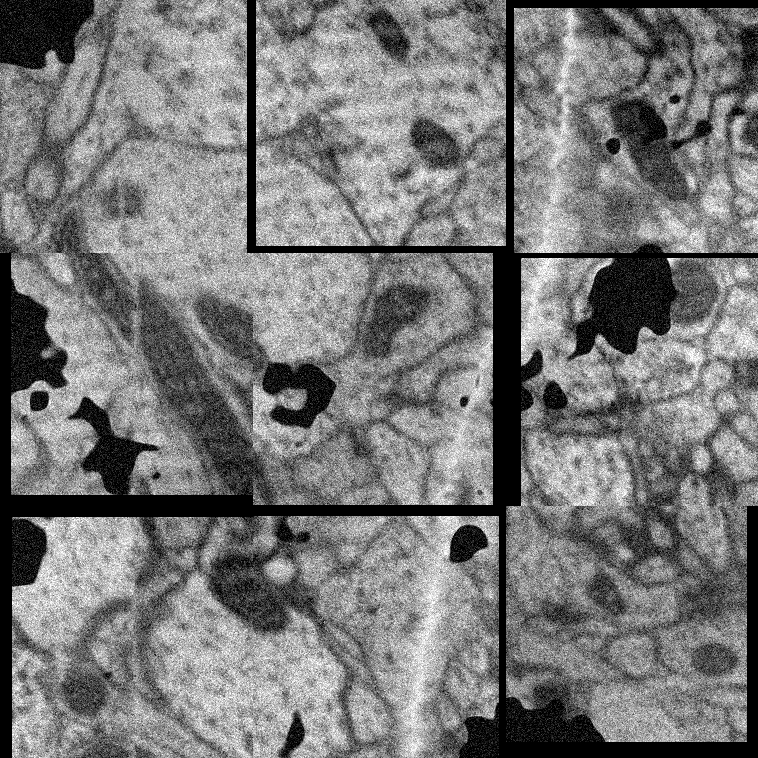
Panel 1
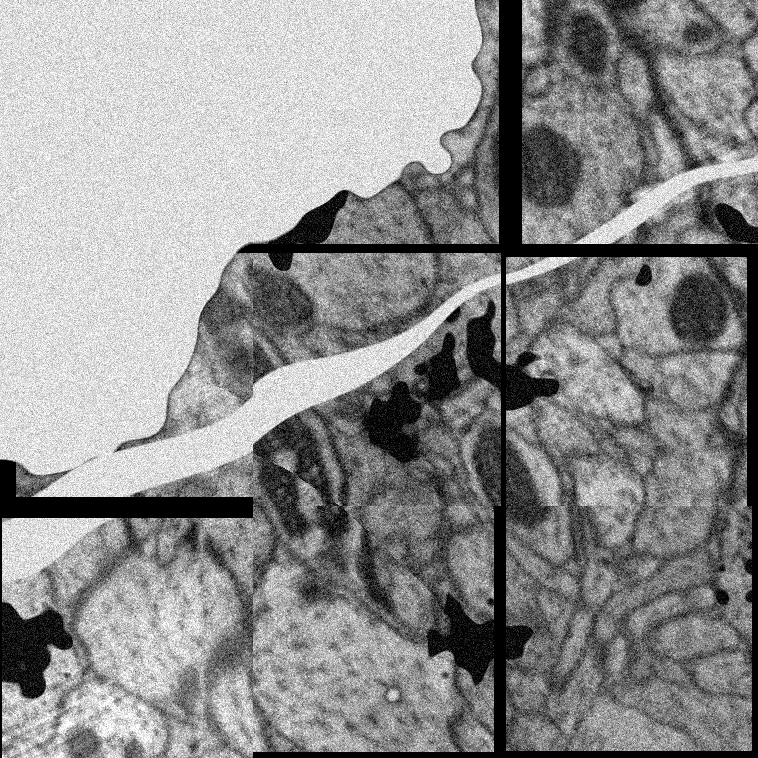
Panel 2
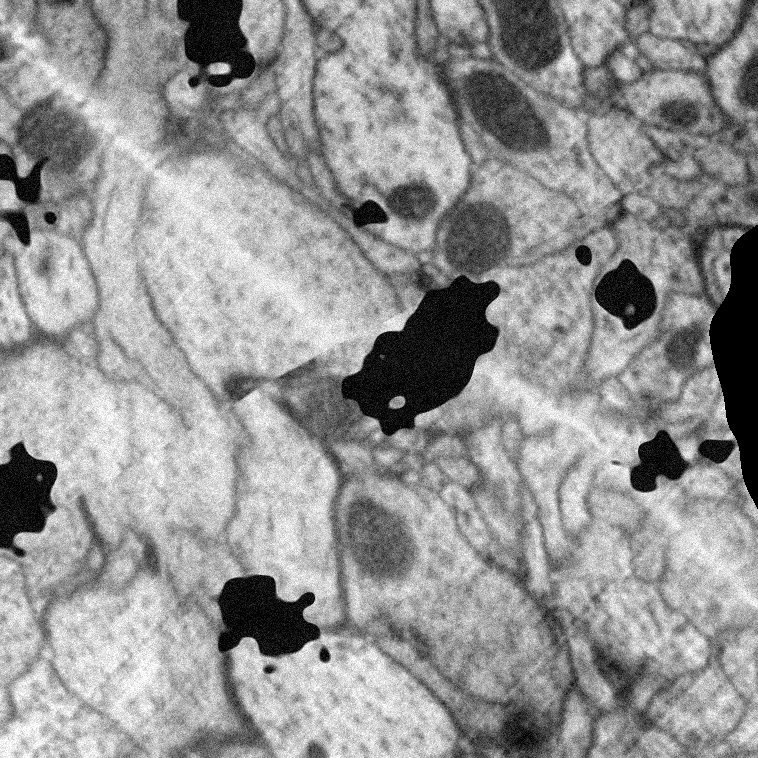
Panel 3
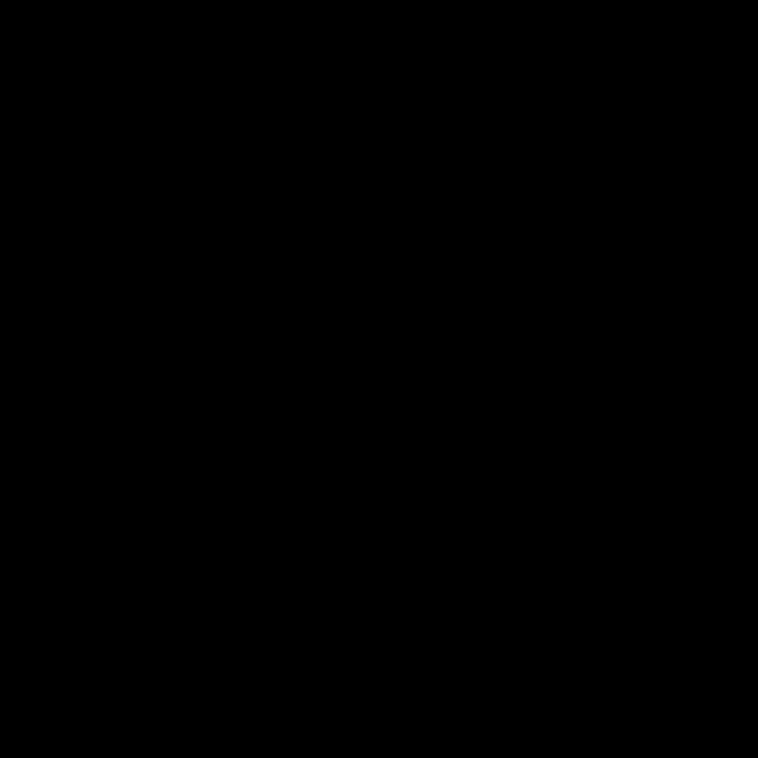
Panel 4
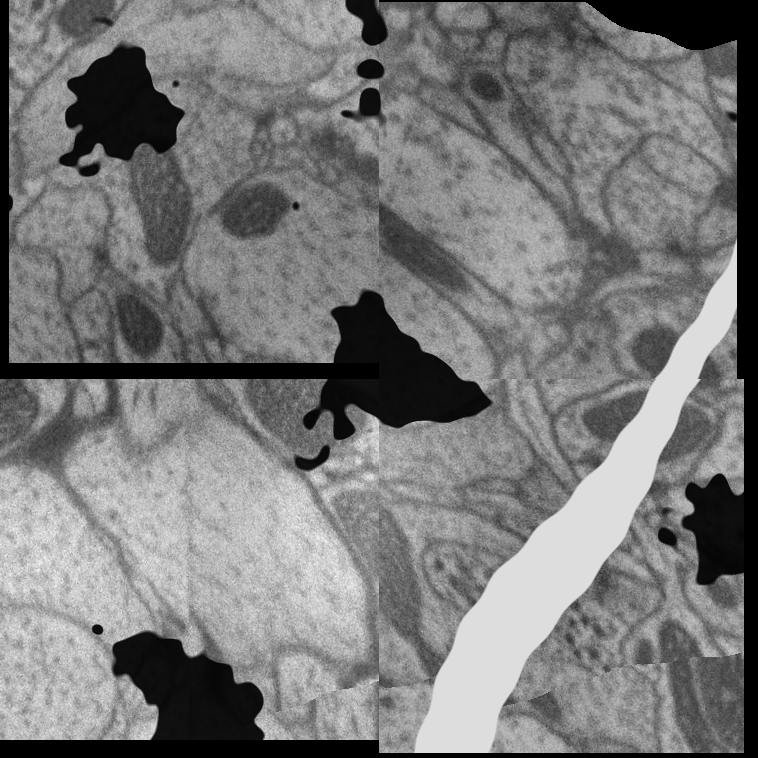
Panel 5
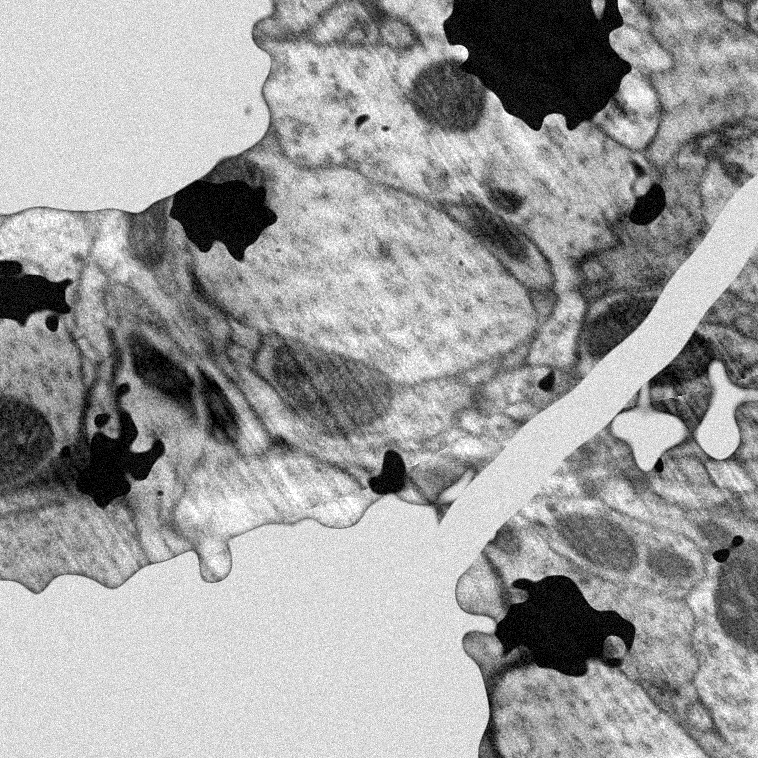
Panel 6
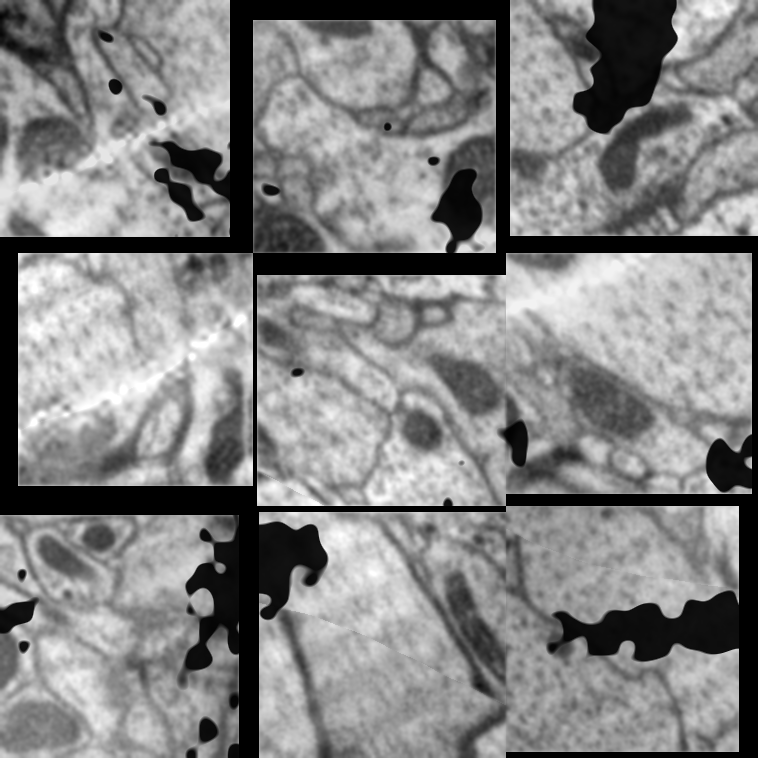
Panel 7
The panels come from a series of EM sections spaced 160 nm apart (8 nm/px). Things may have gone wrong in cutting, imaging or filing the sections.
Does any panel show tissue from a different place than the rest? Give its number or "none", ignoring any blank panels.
none

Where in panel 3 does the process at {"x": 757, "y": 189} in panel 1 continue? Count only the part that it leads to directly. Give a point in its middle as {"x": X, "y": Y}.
{"x": 727, "y": 164}

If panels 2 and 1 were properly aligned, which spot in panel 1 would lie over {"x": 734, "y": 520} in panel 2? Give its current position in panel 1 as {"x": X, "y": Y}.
{"x": 675, "y": 506}

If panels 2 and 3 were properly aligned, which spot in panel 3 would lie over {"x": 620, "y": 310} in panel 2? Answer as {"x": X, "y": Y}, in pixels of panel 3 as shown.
{"x": 613, "y": 328}

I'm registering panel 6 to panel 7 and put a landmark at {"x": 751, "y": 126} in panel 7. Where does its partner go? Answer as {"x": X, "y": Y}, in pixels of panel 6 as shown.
{"x": 740, "y": 354}

